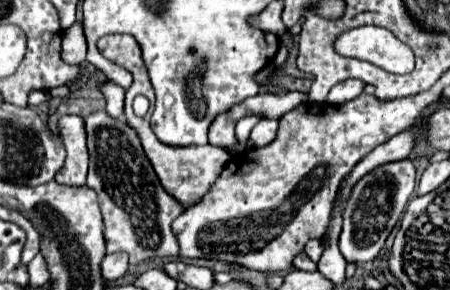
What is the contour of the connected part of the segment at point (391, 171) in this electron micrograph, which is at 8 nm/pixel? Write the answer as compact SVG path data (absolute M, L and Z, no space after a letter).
M407 159L377 167L355 185L343 211L343 229L339 235L341 255L349 263L361 265L373 261L379 255L391 229L401 219L403 209L413 195L413 189L415 189L415 171L413 171L413 163Z

